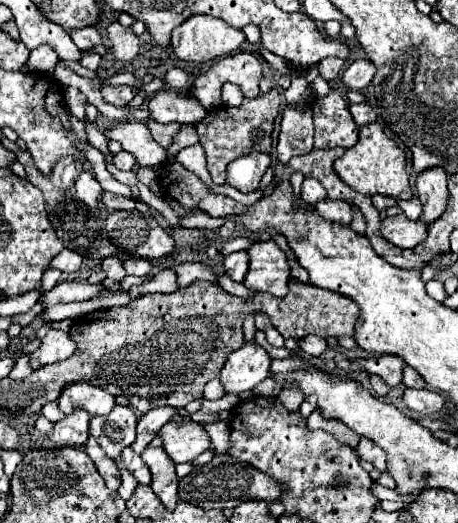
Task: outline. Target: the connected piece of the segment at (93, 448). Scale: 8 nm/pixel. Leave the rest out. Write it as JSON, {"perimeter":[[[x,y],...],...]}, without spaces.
{"perimeter":[[[89,436],[89,442],[85,444],[85,452],[91,456],[91,460],[95,462],[99,474],[103,476],[105,484],[111,488],[111,490],[117,490],[121,486],[121,474],[119,474],[119,468],[115,464],[115,460],[107,458],[105,452],[101,450],[101,446],[97,444],[97,440],[93,436]]]}

